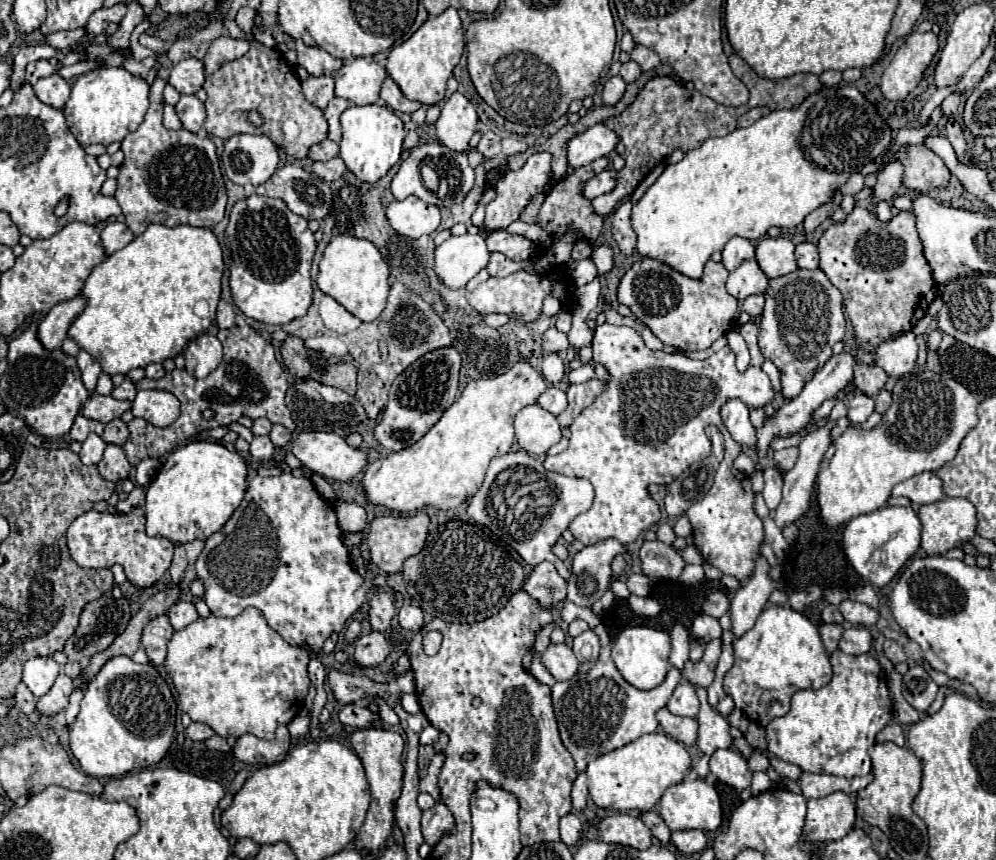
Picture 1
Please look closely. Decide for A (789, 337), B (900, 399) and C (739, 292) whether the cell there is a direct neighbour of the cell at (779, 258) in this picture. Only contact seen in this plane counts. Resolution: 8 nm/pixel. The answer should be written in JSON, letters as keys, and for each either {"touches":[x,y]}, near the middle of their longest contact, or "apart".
{"A":{"touches":[783,274]},"B":"apart","C":{"touches":[761,268]}}

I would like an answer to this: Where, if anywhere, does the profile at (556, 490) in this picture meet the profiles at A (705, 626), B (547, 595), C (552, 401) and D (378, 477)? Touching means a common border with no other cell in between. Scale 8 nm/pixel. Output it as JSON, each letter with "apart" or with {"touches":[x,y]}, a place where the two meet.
{"A":"apart","B":{"touches":[555,568]},"C":"apart","D":{"touches":[488,466]}}

